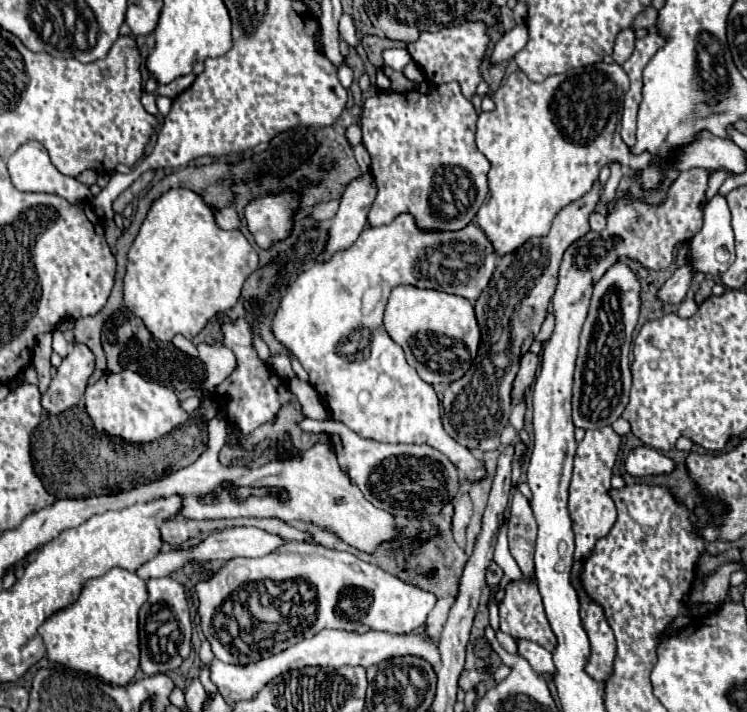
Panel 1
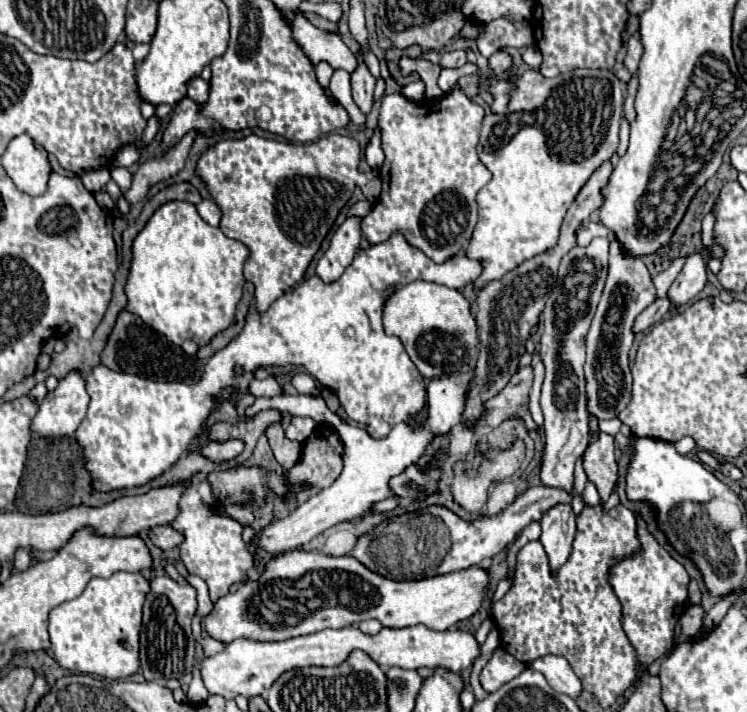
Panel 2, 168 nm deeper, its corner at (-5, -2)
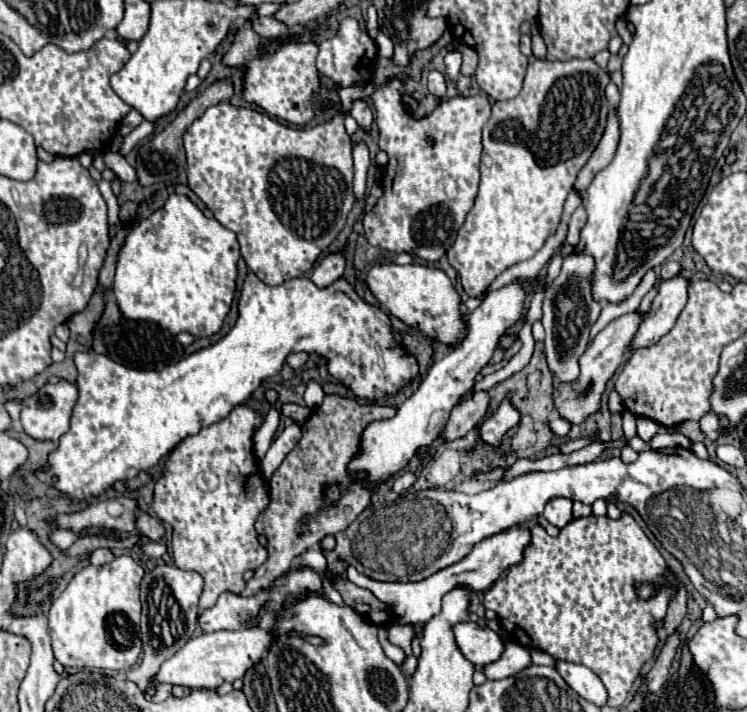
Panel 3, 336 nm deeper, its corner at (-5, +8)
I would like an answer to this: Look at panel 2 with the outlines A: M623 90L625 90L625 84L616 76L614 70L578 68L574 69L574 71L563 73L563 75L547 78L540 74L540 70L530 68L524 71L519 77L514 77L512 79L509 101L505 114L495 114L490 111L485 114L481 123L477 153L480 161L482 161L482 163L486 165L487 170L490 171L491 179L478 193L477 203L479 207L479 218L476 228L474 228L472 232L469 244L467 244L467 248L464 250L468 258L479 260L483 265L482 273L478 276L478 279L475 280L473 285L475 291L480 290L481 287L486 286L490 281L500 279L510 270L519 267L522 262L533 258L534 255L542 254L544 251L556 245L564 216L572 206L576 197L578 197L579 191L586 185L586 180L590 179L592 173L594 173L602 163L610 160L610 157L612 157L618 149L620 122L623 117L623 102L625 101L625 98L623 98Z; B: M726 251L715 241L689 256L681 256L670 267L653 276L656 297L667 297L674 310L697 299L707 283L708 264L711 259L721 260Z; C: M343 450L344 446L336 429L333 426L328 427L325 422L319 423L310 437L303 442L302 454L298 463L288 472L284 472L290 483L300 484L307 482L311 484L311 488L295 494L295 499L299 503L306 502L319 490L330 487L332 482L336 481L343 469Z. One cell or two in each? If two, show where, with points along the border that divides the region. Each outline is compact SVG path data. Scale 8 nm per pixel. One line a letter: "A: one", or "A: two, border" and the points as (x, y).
A: one
B: two, border (687, 257), (671, 283), (667, 295)
C: one

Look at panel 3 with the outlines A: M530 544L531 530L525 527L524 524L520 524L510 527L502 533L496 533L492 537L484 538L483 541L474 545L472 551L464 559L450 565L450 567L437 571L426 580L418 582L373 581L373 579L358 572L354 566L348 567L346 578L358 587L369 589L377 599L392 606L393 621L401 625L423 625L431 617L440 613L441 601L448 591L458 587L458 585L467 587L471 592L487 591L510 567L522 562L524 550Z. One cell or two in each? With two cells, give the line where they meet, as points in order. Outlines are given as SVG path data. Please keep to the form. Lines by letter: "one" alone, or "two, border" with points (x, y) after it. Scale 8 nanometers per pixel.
A: one

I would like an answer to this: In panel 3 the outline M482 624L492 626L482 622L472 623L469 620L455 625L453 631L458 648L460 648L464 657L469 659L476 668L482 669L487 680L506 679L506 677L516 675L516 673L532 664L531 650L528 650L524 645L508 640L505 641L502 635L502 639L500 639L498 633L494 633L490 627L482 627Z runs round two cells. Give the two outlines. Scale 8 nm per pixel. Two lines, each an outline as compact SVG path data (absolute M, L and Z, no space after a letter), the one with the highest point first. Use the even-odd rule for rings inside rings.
M469 620L458 623L453 629L458 648L478 669L497 661L505 649L504 637L501 635L500 639L498 633L494 633L490 627L482 627L482 624L492 626Z
M506 640L502 656L497 661L485 665L482 670L487 680L499 680L516 675L531 664L531 650L524 645Z

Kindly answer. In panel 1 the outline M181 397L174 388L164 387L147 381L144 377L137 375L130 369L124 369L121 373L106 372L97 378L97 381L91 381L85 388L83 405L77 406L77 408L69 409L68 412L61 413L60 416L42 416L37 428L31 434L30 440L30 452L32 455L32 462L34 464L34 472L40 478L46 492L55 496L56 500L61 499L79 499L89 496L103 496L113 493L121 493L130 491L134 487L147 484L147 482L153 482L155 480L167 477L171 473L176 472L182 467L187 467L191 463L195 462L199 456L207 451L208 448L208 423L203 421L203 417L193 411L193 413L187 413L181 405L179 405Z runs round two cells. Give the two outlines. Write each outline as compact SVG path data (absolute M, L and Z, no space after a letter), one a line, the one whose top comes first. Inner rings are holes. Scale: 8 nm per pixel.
M124 369L119 374L103 373L97 381L89 382L83 406L96 431L126 444L145 444L164 437L189 419L190 414L179 405L180 399L174 388L147 381L130 369Z
M83 405L60 416L43 415L30 440L34 472L46 492L54 495L56 500L130 491L191 465L207 448L208 423L195 411L185 423L152 443L126 444L96 431Z

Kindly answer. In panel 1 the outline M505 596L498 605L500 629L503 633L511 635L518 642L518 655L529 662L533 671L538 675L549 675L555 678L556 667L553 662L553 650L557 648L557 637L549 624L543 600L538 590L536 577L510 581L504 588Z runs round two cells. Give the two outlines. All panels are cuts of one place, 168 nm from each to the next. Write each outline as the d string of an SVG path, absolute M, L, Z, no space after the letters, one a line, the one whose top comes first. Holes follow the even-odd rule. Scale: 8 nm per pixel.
M523 576L522 579L510 581L504 588L504 592L505 596L498 605L499 617L501 618L501 631L507 635L511 635L517 642L521 640L532 641L553 652L557 648L557 637L545 614L536 577L525 578Z
M521 640L518 642L518 655L529 662L533 671L538 675L549 675L555 678L556 667L553 662L552 651L545 649L532 641Z

